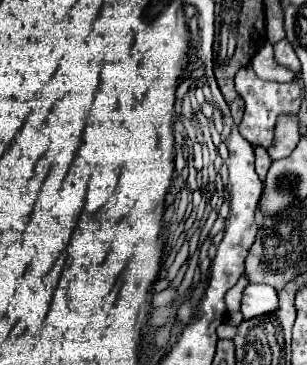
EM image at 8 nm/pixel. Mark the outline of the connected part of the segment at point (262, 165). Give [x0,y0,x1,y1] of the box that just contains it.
[255,146,271,182]

